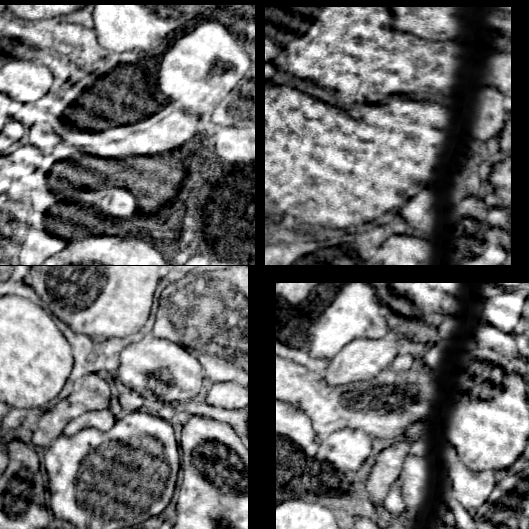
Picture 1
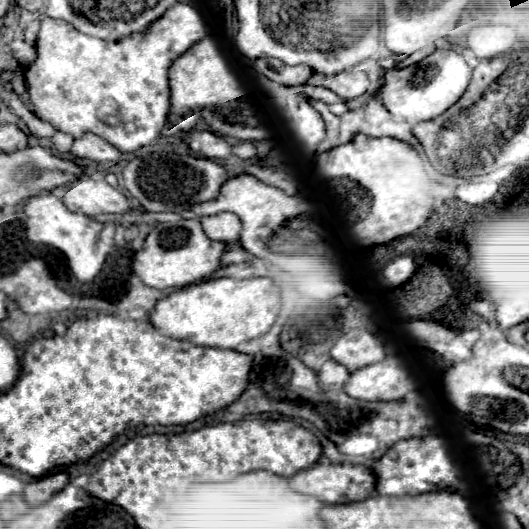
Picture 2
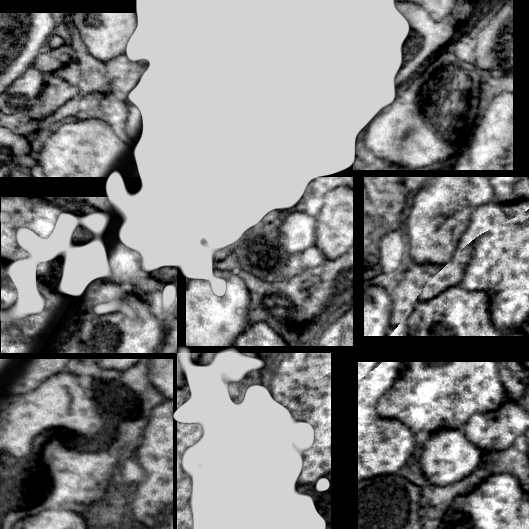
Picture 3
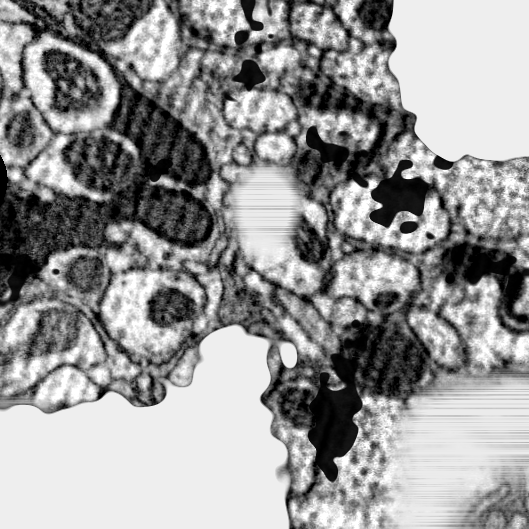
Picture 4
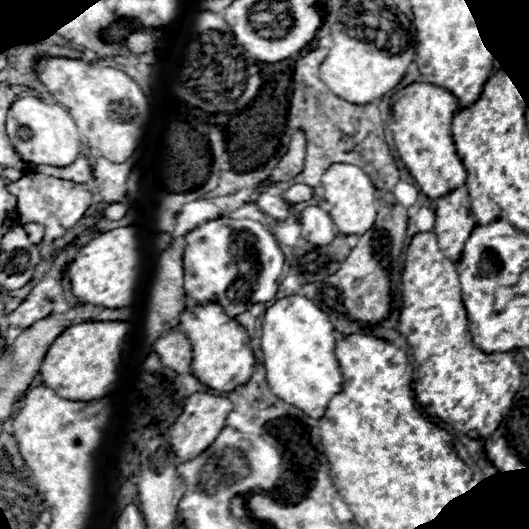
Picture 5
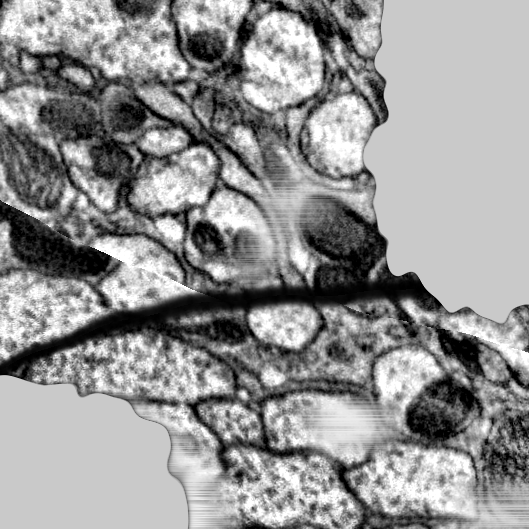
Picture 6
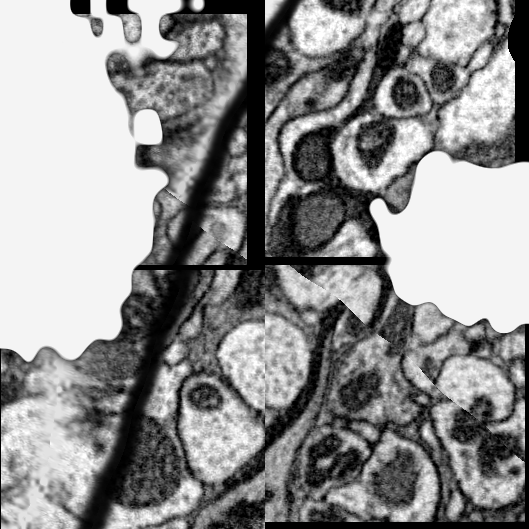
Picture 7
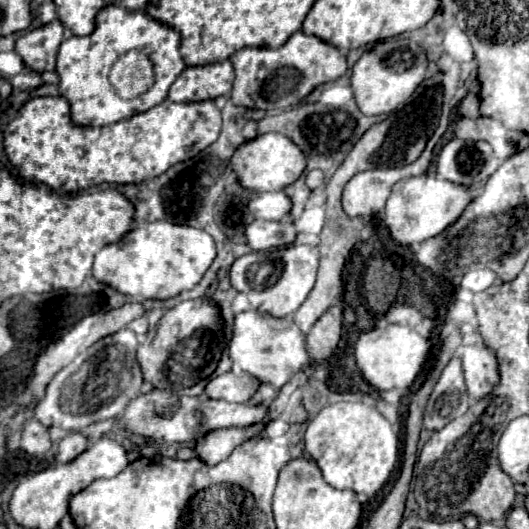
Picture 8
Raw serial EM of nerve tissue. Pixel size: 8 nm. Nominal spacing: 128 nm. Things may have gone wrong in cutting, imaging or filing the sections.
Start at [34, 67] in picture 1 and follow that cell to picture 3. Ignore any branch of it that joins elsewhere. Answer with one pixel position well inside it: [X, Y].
[342, 218]

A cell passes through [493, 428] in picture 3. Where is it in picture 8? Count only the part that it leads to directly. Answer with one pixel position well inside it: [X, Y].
[77, 2]

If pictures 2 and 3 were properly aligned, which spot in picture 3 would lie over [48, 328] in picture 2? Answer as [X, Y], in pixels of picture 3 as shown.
[126, 481]

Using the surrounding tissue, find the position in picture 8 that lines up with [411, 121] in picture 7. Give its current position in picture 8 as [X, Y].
[477, 183]

